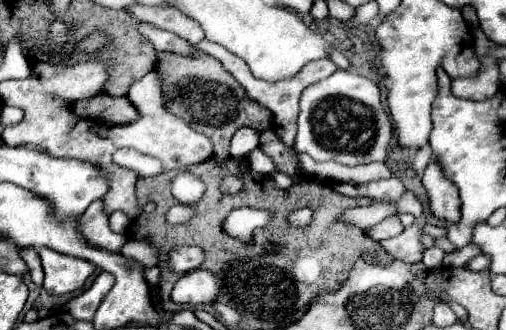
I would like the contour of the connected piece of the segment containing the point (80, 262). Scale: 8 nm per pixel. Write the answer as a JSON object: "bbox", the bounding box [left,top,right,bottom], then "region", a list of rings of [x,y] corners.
{"bbox":[39,248,95,296],"region":[[[39,248],[39,256],[45,270],[43,288],[53,296],[71,294],[83,288],[85,280],[95,272],[95,264],[83,258],[73,258],[51,248]]]}

